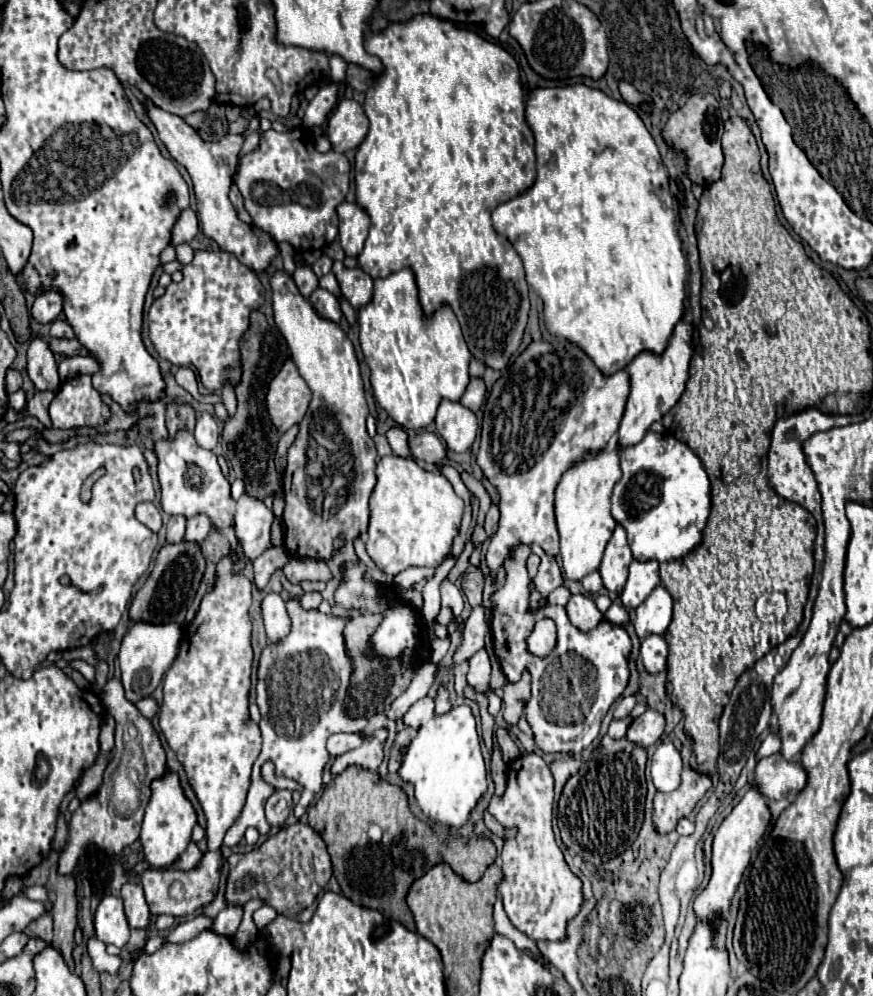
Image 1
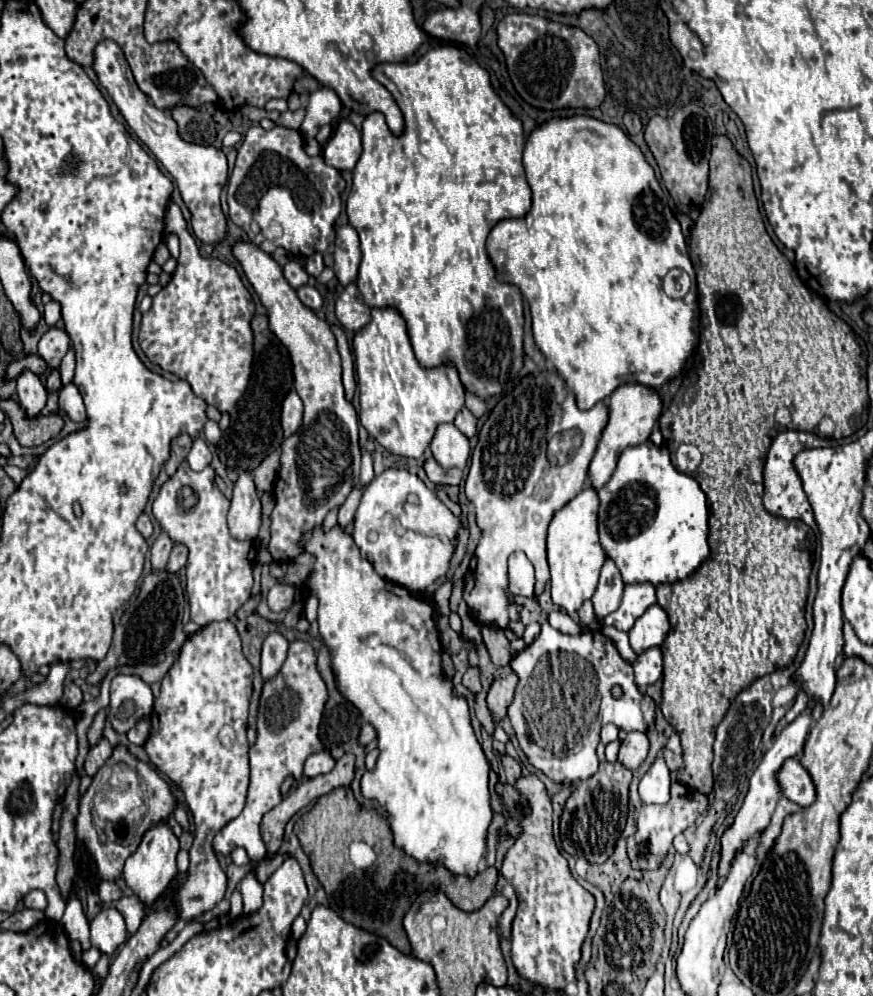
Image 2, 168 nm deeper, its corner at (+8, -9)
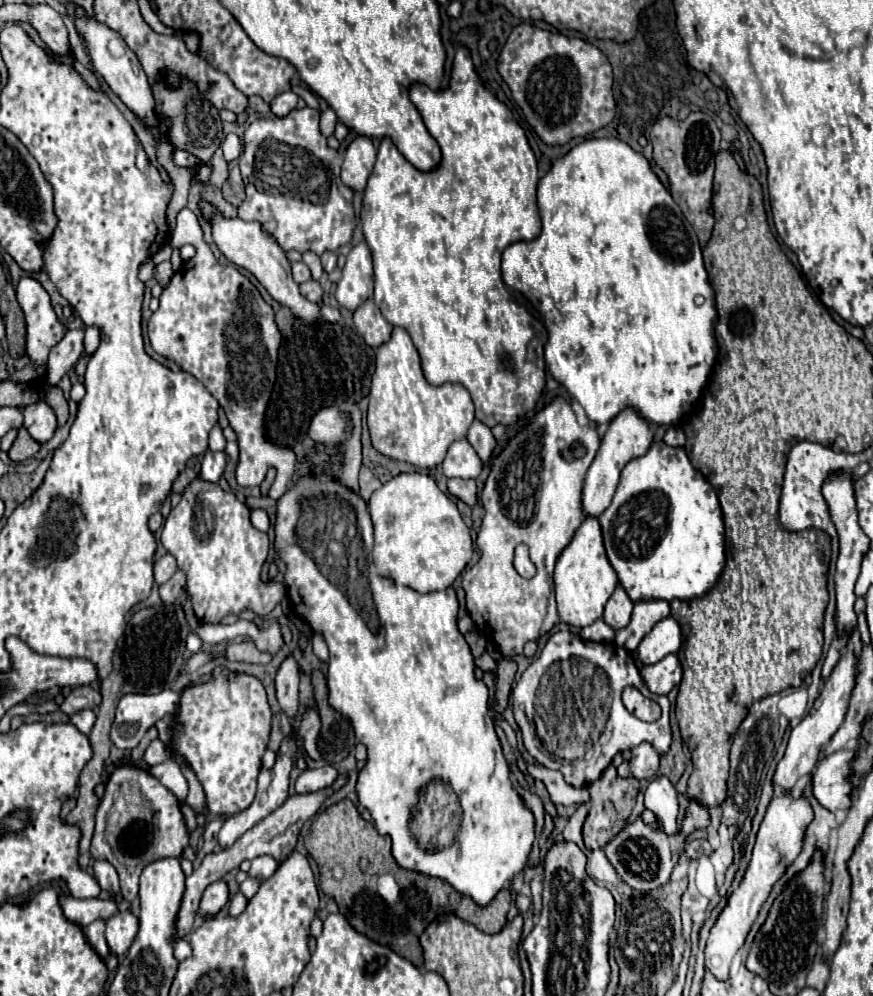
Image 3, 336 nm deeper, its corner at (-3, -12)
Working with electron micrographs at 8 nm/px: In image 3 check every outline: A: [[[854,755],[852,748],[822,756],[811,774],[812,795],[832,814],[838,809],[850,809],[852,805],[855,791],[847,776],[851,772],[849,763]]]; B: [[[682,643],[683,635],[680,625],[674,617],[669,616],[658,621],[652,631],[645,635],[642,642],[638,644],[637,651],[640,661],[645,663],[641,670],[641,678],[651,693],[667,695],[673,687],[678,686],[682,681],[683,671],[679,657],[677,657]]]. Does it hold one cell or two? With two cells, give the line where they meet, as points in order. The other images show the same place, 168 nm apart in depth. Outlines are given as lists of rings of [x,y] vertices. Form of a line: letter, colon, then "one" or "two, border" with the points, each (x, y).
A: one
B: two, border (676, 654), (666, 654), (653, 663), (644, 664)

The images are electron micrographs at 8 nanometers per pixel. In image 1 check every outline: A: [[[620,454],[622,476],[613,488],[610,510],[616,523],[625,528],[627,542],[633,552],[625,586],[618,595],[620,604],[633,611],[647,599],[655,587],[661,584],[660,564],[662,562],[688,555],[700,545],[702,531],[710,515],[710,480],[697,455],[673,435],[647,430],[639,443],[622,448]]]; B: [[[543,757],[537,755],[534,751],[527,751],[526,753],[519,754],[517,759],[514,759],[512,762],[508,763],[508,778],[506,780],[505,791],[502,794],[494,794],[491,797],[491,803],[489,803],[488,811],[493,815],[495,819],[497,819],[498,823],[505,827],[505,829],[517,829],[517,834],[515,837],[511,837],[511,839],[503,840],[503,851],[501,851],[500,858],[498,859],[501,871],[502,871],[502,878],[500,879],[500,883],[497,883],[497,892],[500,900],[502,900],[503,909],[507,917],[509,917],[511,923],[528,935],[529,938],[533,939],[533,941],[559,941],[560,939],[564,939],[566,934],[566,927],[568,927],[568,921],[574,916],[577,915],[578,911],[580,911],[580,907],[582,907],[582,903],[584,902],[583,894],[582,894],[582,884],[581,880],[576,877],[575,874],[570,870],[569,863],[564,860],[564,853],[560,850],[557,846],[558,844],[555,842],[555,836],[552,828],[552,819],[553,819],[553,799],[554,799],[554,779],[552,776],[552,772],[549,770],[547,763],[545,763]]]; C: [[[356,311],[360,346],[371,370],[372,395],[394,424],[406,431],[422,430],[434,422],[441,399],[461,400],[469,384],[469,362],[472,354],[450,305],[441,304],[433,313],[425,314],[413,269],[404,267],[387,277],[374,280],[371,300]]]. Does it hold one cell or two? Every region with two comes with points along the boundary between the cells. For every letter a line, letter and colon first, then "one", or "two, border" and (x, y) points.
A: two, border (633, 558), (639, 561), (653, 560), (659, 564)
B: one
C: one

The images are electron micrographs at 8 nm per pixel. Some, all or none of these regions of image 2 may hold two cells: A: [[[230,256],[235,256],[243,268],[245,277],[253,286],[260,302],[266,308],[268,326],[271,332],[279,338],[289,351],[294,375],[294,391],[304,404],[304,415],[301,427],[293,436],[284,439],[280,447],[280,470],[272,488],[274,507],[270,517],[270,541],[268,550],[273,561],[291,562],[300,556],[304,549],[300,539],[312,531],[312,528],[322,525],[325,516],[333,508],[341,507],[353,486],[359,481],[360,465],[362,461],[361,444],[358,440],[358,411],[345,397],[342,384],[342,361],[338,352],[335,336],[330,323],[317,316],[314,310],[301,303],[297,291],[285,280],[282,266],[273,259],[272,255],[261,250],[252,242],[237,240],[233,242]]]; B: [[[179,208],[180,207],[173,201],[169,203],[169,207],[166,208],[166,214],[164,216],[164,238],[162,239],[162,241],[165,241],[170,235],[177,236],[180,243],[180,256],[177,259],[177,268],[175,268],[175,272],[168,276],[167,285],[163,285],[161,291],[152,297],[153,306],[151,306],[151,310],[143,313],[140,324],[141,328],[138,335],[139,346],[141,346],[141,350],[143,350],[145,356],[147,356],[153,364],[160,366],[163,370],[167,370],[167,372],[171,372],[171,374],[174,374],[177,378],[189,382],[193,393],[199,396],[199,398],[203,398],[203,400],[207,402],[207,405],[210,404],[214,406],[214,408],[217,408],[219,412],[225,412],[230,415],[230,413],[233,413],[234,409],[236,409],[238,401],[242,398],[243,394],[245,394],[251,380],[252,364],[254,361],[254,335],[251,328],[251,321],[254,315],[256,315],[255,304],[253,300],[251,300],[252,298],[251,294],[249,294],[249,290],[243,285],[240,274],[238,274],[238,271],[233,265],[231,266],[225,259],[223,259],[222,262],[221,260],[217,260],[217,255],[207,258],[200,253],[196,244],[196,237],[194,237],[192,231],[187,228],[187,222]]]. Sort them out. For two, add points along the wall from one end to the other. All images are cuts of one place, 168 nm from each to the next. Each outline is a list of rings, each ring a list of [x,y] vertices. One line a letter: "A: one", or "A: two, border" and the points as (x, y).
A: one
B: one

